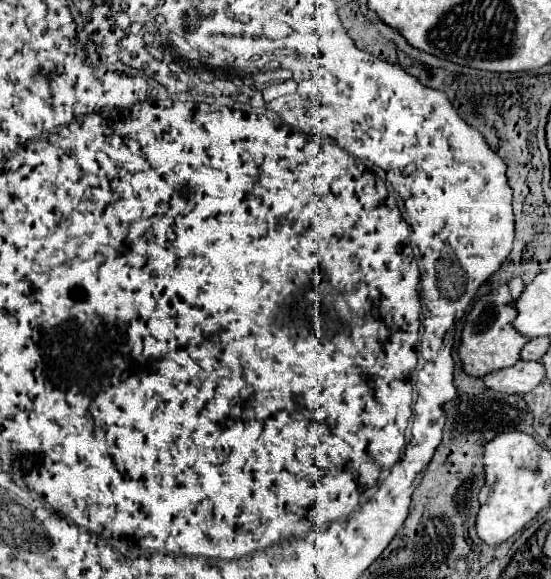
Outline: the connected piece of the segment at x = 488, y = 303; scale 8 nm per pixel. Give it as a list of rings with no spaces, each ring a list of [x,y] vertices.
[[[520,277],[510,279],[508,283],[496,287],[488,295],[482,295],[472,309],[466,315],[462,335],[460,335],[460,347],[458,357],[462,361],[464,373],[472,377],[484,377],[490,371],[504,369],[520,359],[520,349],[526,345],[526,337],[514,331],[512,319],[516,317],[516,299],[520,297],[520,291],[524,289],[524,283]]]

